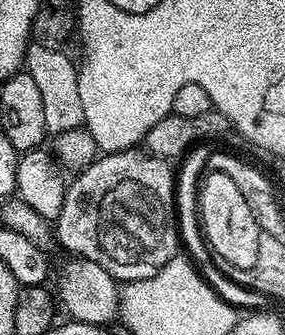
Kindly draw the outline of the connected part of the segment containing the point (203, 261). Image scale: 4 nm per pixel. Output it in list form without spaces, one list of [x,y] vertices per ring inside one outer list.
[[[199,143],[191,147],[180,161],[179,165],[181,165],[181,168],[179,170],[178,167],[177,170],[175,195],[176,217],[180,231],[180,241],[188,257],[195,263],[199,275],[207,282],[208,286],[214,288],[220,298],[223,298],[226,302],[237,308],[245,306],[247,310],[261,310],[266,307],[264,306],[265,304],[268,305],[269,300],[267,296],[260,293],[258,290],[252,290],[250,287],[242,286],[230,279],[227,275],[224,275],[214,264],[212,251],[207,245],[206,239],[202,233],[198,217],[198,187],[204,172],[207,170],[208,158],[211,153],[212,149],[206,143]]]

